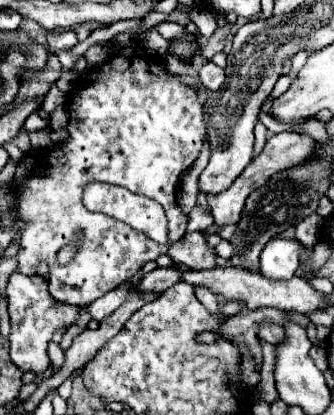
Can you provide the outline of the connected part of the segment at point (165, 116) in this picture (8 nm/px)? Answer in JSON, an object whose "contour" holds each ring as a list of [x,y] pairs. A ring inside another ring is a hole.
{"contour":[[[135,46],[121,48],[119,54],[123,56],[111,56],[103,66],[85,74],[83,82],[79,84],[81,90],[73,92],[71,102],[67,106],[67,140],[57,144],[53,150],[45,152],[45,156],[41,156],[45,164],[37,164],[39,158],[33,156],[27,164],[17,166],[17,176],[21,180],[27,180],[27,188],[17,196],[17,212],[21,214],[21,222],[25,224],[21,230],[21,248],[17,254],[19,272],[35,274],[37,264],[45,260],[51,268],[51,294],[57,302],[63,304],[89,304],[101,298],[105,292],[111,292],[119,284],[127,282],[145,262],[157,260],[159,254],[167,252],[165,245],[157,244],[129,225],[102,213],[89,212],[81,204],[81,192],[85,184],[93,180],[119,184],[131,190],[133,194],[141,194],[161,202],[165,214],[169,216],[171,242],[177,242],[187,230],[187,216],[177,204],[177,188],[181,174],[195,162],[207,138],[207,122],[203,120],[199,96],[195,90],[187,88],[179,80],[179,76],[159,78],[151,74],[149,58],[143,56]],[[71,242],[77,242],[77,254],[69,264],[57,264],[57,252]]]}

